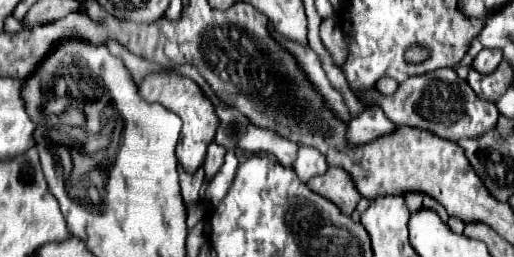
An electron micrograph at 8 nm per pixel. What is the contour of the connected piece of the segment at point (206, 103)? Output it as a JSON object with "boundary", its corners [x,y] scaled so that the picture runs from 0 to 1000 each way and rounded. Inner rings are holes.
{"boundary":[[[302,284],[286,292],[282,315],[270,331],[270,370],[290,401],[313,401],[317,416],[340,432],[356,463],[352,541],[344,564],[344,619],[356,642],[364,673],[379,673],[403,603],[403,572],[414,549],[414,510],[422,510],[422,440],[418,409],[407,393],[407,377],[391,354],[391,339],[356,292],[344,284]]]}

